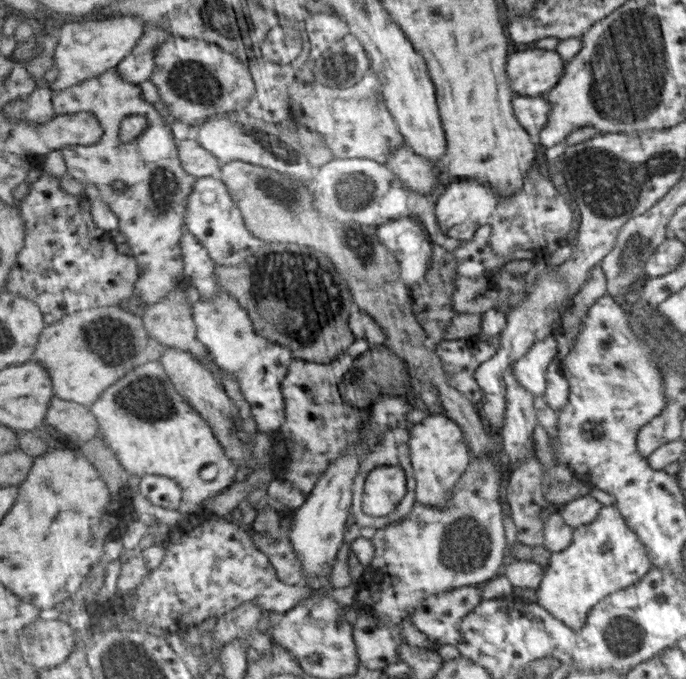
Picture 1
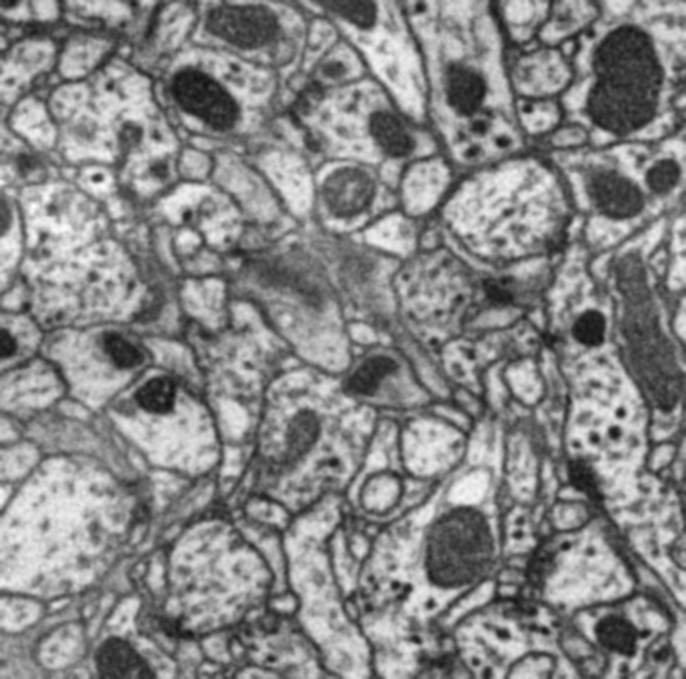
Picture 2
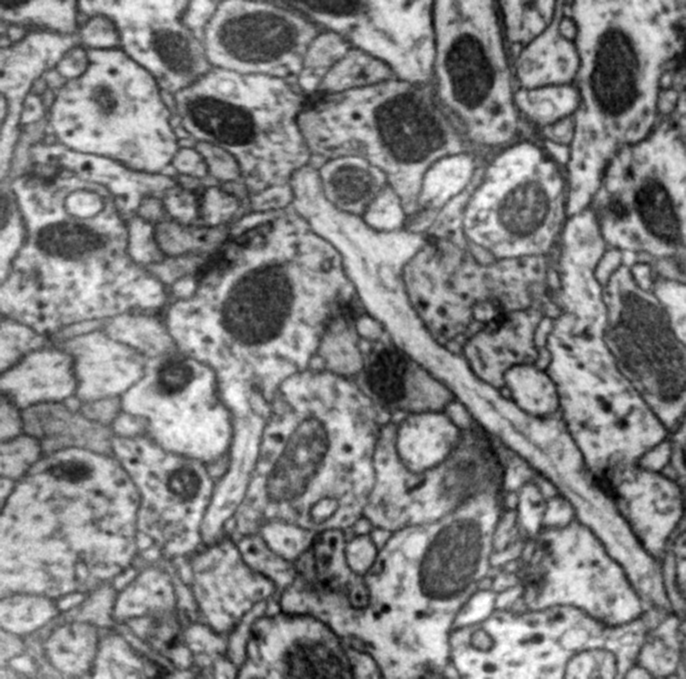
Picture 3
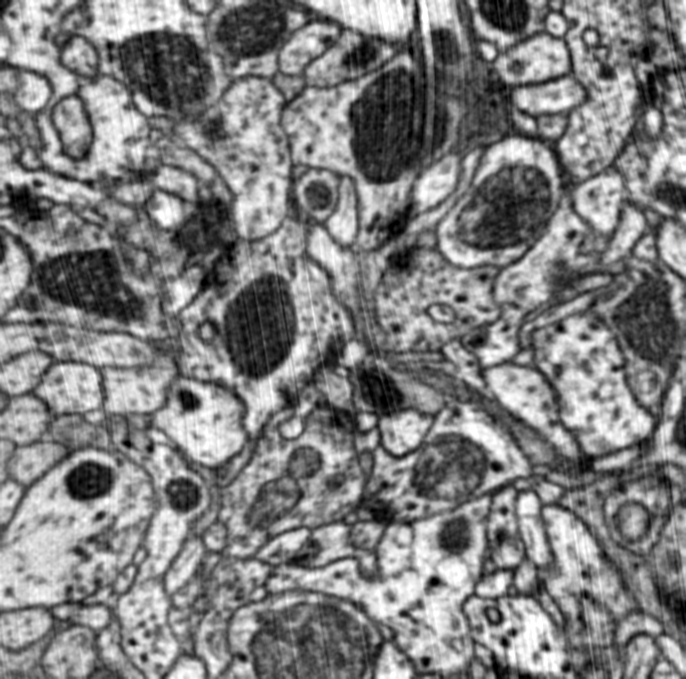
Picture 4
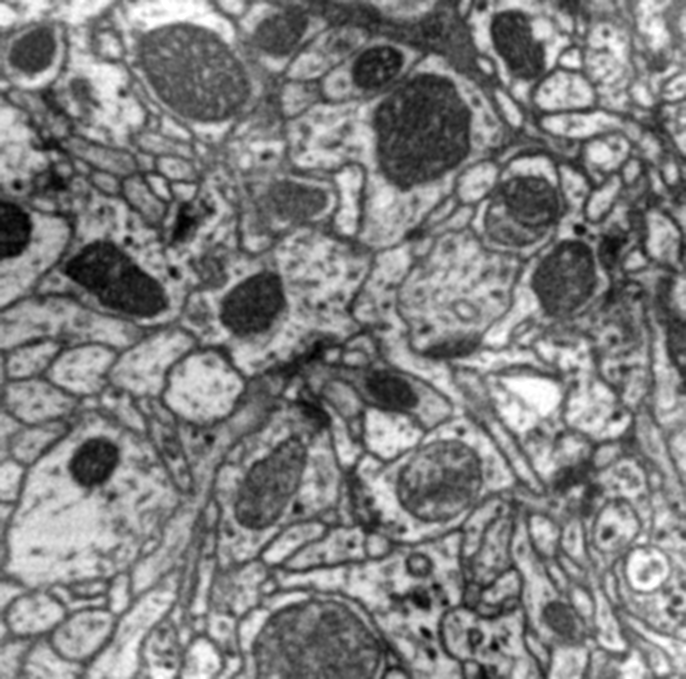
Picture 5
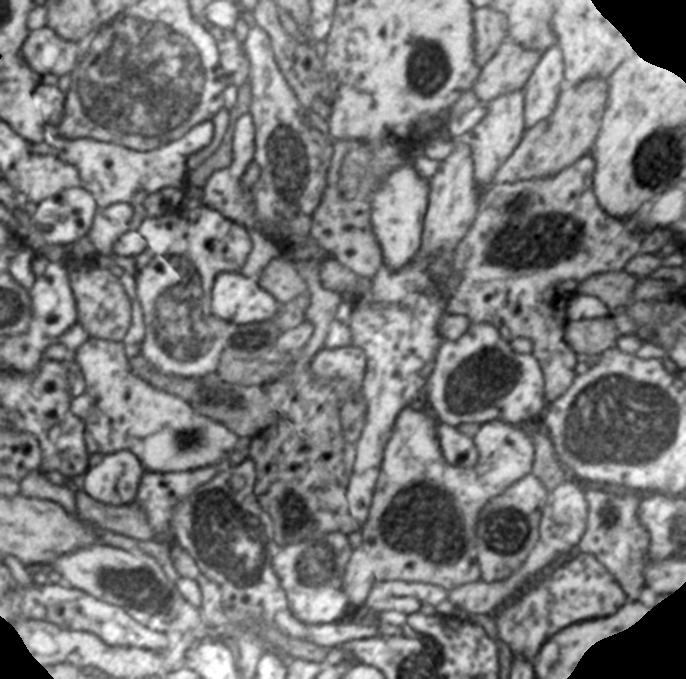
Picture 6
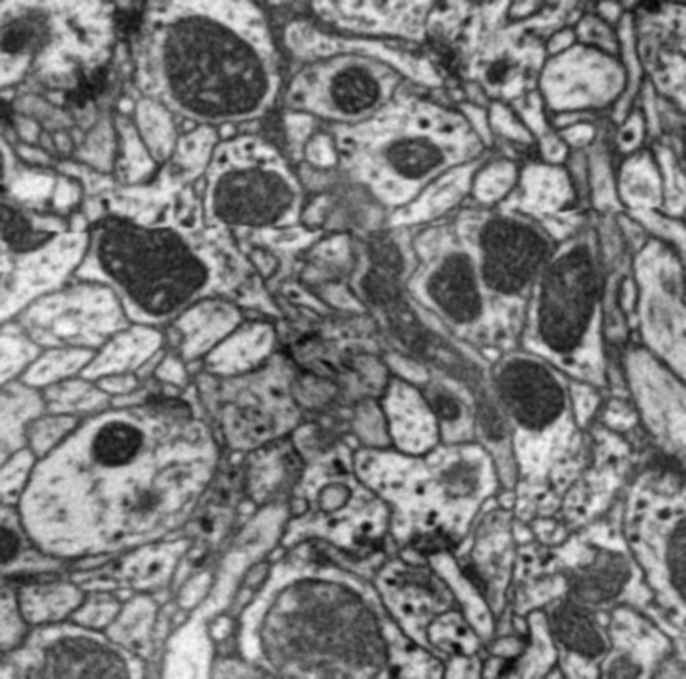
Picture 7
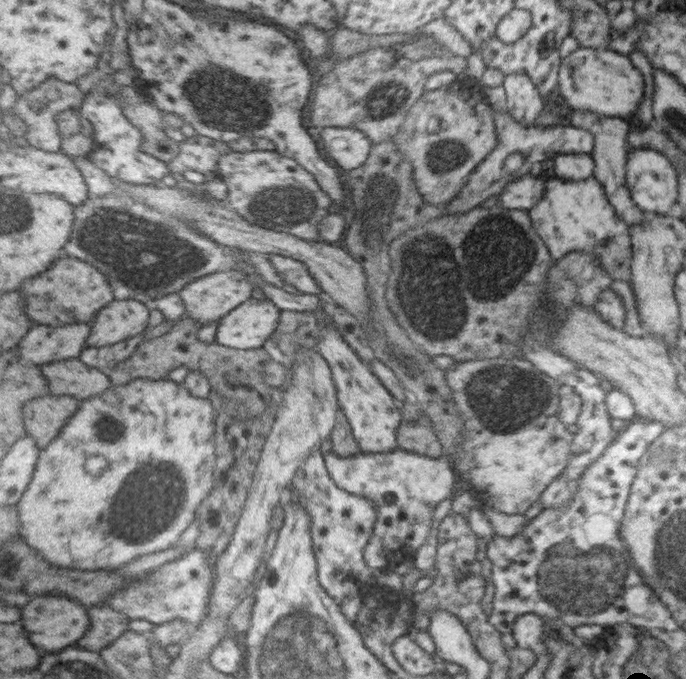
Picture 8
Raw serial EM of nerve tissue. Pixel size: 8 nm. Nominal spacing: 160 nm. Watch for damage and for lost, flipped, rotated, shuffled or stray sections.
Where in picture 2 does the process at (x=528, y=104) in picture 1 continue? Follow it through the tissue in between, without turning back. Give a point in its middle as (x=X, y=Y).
(x=539, y=117)

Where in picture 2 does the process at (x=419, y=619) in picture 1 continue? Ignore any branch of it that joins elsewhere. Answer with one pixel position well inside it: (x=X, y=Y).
(x=487, y=592)

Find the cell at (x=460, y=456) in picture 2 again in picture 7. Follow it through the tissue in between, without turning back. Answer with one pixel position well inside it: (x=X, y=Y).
(x=415, y=428)

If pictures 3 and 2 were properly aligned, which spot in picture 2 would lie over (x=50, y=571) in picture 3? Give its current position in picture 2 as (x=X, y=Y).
(x=51, y=572)

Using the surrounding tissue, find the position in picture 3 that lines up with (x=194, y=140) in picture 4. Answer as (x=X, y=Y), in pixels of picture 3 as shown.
(x=207, y=131)

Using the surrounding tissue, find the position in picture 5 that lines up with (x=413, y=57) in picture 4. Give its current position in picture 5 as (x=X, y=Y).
(x=427, y=67)

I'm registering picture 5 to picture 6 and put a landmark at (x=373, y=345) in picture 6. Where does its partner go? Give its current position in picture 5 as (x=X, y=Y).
(x=325, y=304)

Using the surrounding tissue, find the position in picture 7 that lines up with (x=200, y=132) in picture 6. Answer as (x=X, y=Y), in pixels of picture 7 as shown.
(x=323, y=563)

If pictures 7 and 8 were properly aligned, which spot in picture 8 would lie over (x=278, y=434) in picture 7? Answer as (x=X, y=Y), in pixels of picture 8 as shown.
(x=264, y=419)

